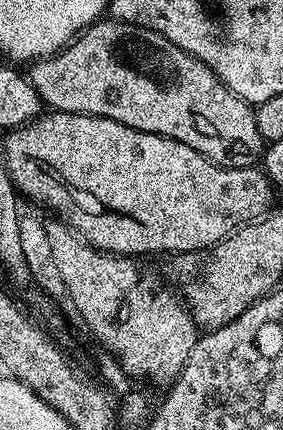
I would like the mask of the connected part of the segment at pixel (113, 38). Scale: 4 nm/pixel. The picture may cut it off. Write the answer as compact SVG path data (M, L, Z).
M112 19L98 20L80 35L74 37L60 53L54 53L51 57L43 57L39 61L32 62L28 66L27 76L29 82L35 87L35 91L41 97L42 102L50 110L58 113L86 113L87 115L95 115L96 117L115 119L115 123L123 123L132 129L170 137L179 143L187 143L187 147L199 151L208 161L214 161L216 165L225 165L228 169L248 169L256 166L262 160L267 148L267 142L262 137L259 127L255 123L254 106L250 105L248 101L243 100L239 95L231 92L202 61L195 59L187 51L175 47L175 43L171 43L163 35L159 35L150 29L142 29L138 26L128 25L122 21L114 21Z

